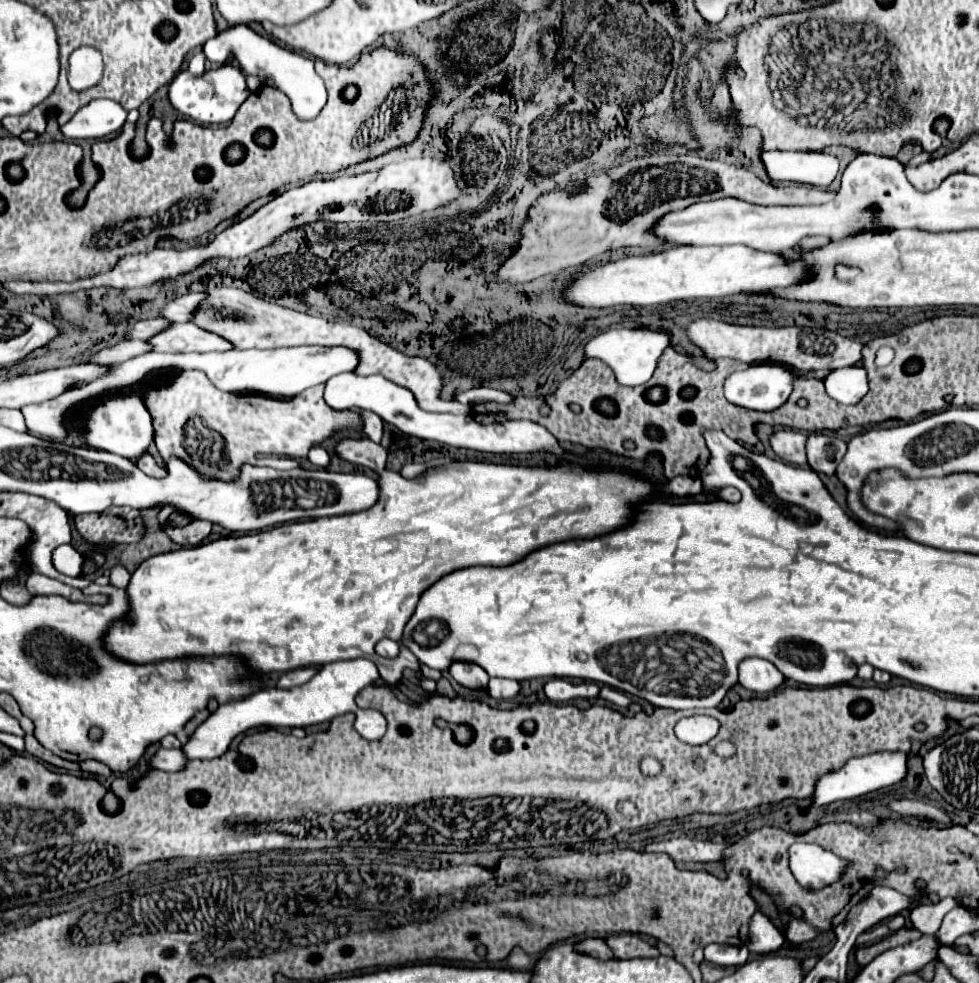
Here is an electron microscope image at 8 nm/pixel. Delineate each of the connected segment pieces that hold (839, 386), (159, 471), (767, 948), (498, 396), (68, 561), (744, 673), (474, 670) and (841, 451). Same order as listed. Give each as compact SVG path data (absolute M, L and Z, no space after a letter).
M861 366L835 370L825 378L825 388L827 394L841 404L859 404L869 392L867 372Z
M143 454L143 456L137 460L137 466L139 466L139 470L143 470L145 474L149 474L149 476L153 476L153 478L165 478L165 474L167 474L167 470L165 470L163 466L159 466L159 464L153 460L151 454Z
M757 910L749 920L747 948L755 954L769 954L779 950L783 942L785 936L781 934L781 930L777 930L777 926L763 912Z
M473 388L469 392L461 392L461 394L455 396L457 402L467 404L467 406L473 406L473 404L479 404L479 402L487 402L487 400L495 400L495 402L505 404L509 398L513 398L513 396L507 396L505 392L491 390L491 388Z
M63 544L53 550L53 566L65 576L79 576L83 556L71 544Z
M745 658L739 664L739 684L753 692L771 692L783 684L783 674L767 660Z
M457 662L457 664L451 664L451 670L449 674L465 688L471 688L471 690L485 690L487 684L489 684L489 676L487 672L477 666L477 664L471 664L471 662Z
M831 432L811 434L807 440L809 466L819 474L833 476L837 464L845 456L845 450L847 450L847 444L839 438L835 438Z

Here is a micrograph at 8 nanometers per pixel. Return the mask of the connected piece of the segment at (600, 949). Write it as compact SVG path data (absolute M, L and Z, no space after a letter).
M587 938L583 942L577 942L575 952L587 952L589 956L595 956L595 958L601 958L601 960L613 958L613 952L607 948L607 944L601 938Z

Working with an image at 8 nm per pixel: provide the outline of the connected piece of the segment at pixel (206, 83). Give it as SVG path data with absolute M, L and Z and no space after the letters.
M229 64L217 70L207 70L203 76L191 76L187 70L179 72L169 86L169 102L173 104L173 108L179 108L181 114L205 126L229 124L231 118L237 114L239 106L247 100L247 96L249 94L241 70Z

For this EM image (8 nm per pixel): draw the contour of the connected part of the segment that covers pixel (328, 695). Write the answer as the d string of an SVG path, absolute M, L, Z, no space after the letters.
M343 660L331 662L319 668L319 672L303 686L297 688L269 688L253 692L241 700L221 704L191 736L189 744L183 746L187 758L217 758L227 752L231 740L253 728L305 728L313 724L323 724L339 714L353 712L355 696L369 684L379 680L377 667L371 660Z

